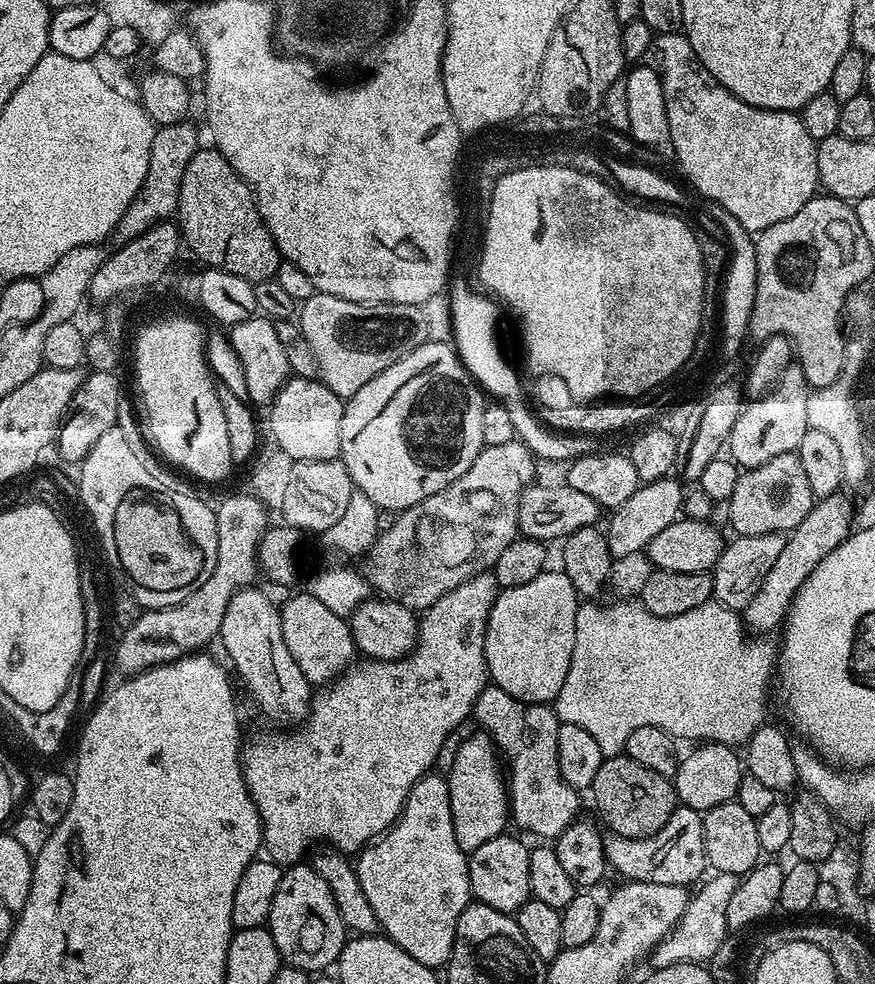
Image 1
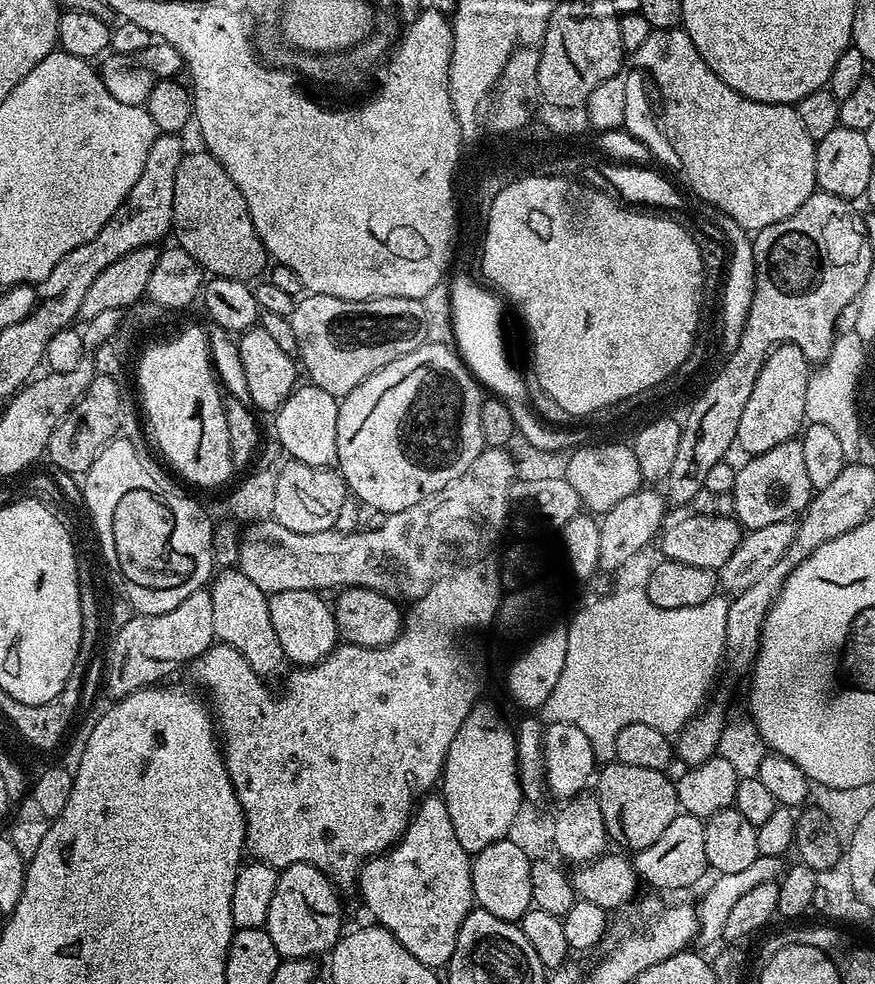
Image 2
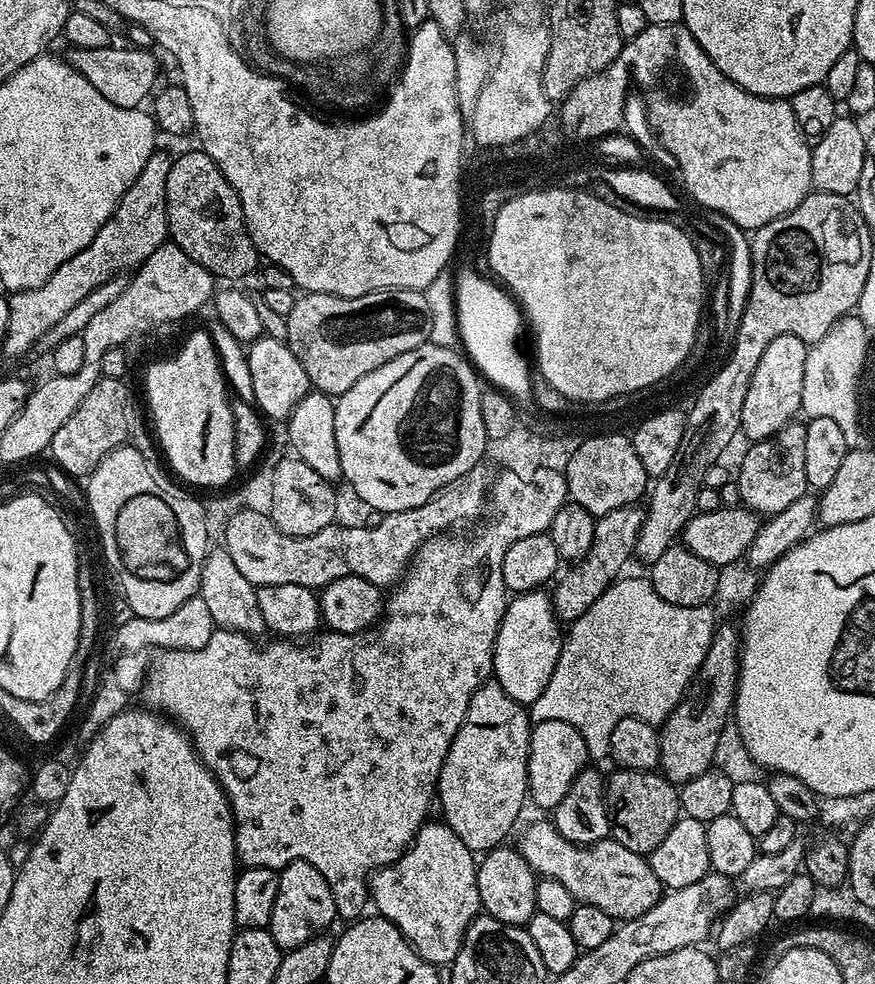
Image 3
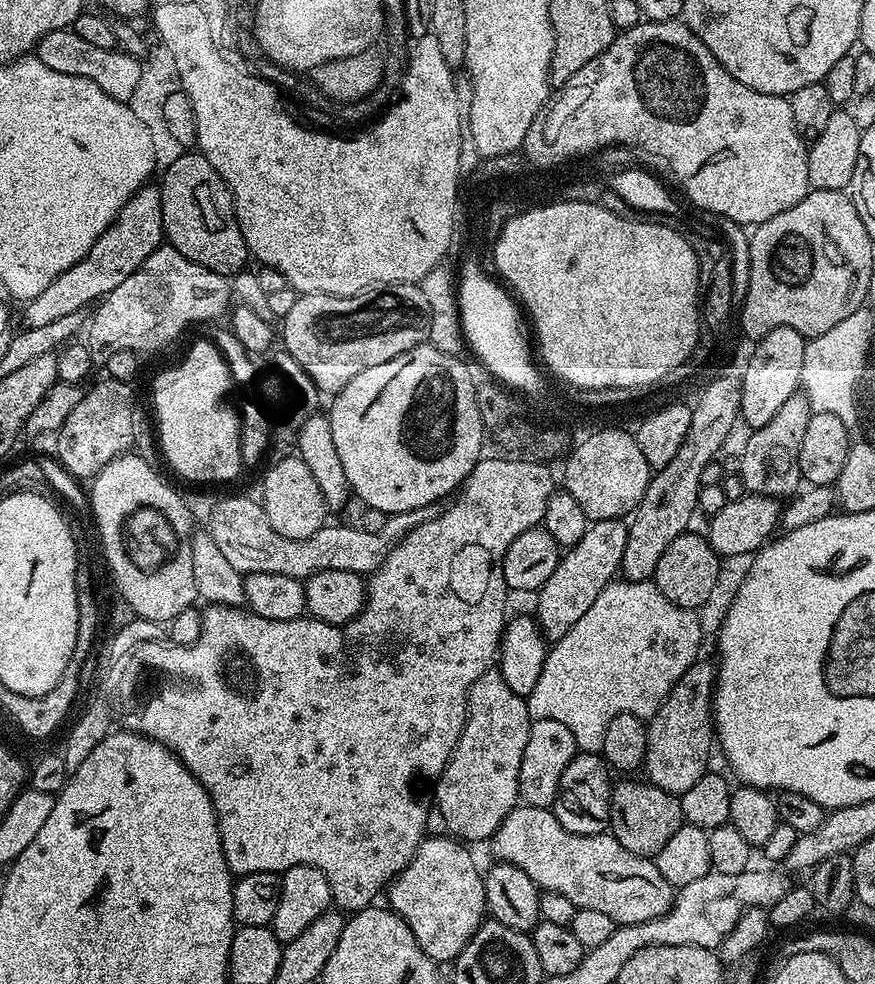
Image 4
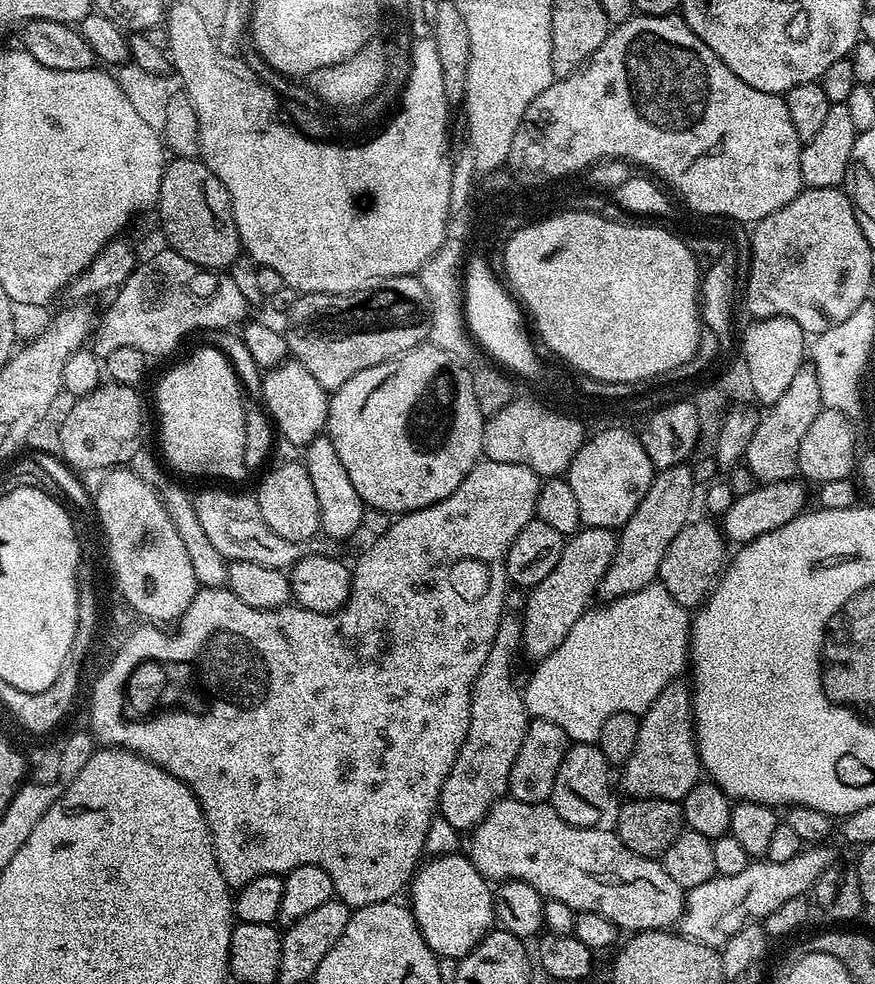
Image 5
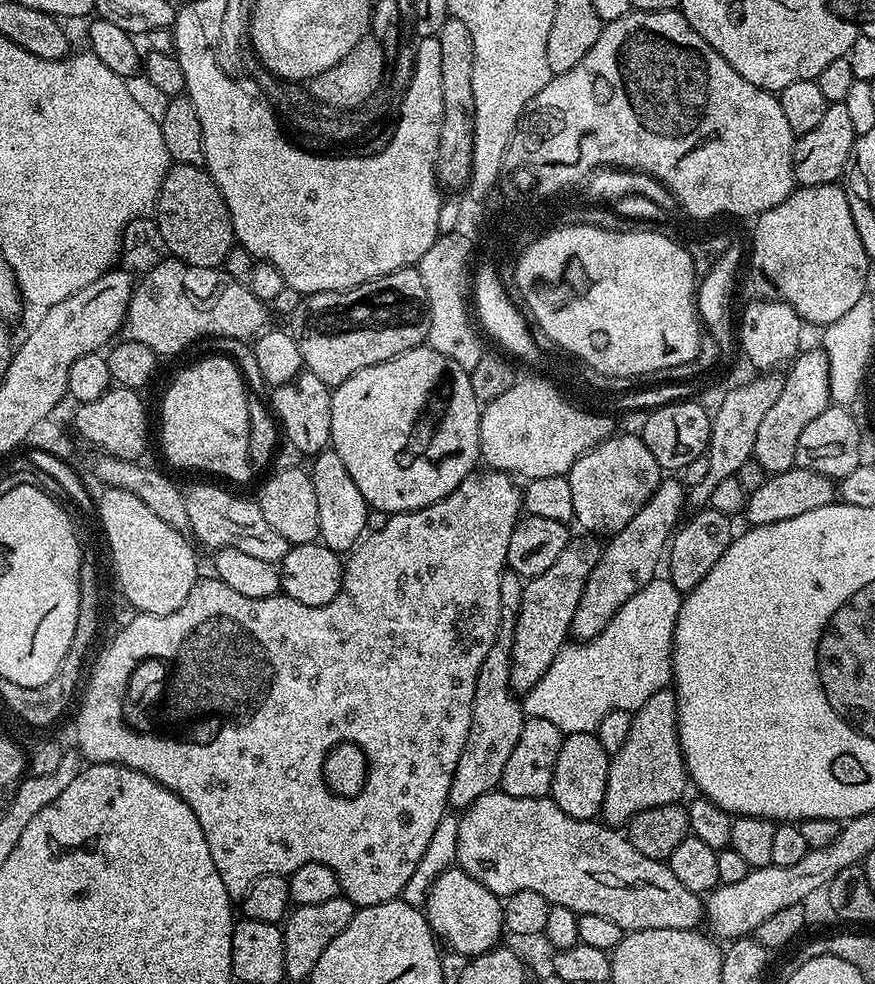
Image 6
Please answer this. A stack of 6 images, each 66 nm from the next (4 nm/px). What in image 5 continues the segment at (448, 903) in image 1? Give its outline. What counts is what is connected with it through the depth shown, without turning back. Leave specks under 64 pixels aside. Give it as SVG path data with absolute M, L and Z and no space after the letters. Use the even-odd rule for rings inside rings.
M436 854L425 859L410 881L412 917L420 927L426 946L437 957L449 956L452 962L472 952L493 931L496 920L494 888L472 864L467 855Z

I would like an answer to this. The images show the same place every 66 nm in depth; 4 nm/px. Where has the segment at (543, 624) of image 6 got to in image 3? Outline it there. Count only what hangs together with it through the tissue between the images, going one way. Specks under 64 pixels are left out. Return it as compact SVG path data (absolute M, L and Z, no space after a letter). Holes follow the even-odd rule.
M629 506L610 510L610 514L597 519L594 526L594 542L590 550L581 560L575 561L569 567L572 569L568 573L565 571L555 581L556 589L551 589L552 606L561 621L571 622L582 618L582 614L586 614L586 610L590 610L597 598L625 571L624 563L630 558L633 559L636 550L644 513L643 507Z

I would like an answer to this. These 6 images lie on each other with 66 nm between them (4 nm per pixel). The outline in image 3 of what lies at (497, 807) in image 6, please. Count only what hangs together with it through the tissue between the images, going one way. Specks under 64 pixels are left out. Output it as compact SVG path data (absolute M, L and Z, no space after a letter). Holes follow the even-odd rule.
M540 820L537 824L530 825L521 834L518 851L522 854L522 858L526 858L526 862L537 877L545 876L554 878L554 882L562 882L562 886L566 886L566 890L570 890L570 894L574 894L576 901L598 906L598 910L606 910L606 914L610 914L612 919L617 922L633 920L646 914L646 910L650 910L650 906L657 904L662 895L662 886L647 859L636 852L626 850L626 846L622 846L611 838L599 840L596 844L574 844L566 838L562 838L562 834L558 834L555 823L548 821L547 824L546 821Z

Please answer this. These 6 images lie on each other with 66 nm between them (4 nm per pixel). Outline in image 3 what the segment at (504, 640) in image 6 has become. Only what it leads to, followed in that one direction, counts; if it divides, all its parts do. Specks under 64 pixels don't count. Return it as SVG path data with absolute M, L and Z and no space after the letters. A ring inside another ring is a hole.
M489 682L481 686L478 690L474 690L474 694L470 698L470 706L466 710L466 718L462 722L462 726L458 730L458 734L454 734L454 742L450 746L450 750L446 754L446 758L442 762L442 770L440 777L436 783L436 796L438 797L438 808L440 804L440 812L443 823L450 826L450 830L454 830L454 834L458 834L458 838L462 838L462 842L466 842L468 849L474 854L483 854L492 848L499 848L505 843L504 840L512 832L512 827L516 824L516 819L520 816L520 811L524 808L524 800L529 799L528 795L528 751L530 750L530 734L532 733L533 721L530 719L530 712L525 705L514 702L514 698L510 698L510 694L506 694L506 690L502 690L502 686L495 682Z

